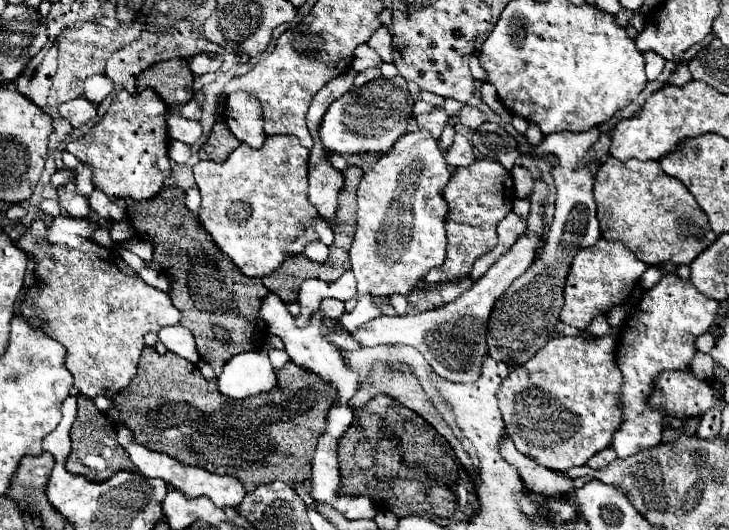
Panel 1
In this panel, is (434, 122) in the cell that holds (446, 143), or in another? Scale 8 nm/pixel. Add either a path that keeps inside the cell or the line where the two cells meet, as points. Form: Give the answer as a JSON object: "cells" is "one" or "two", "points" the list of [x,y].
{"cells":"two","points":[[439,141],[441,134],[443,133],[444,127],[446,126],[446,123],[448,121]]}

